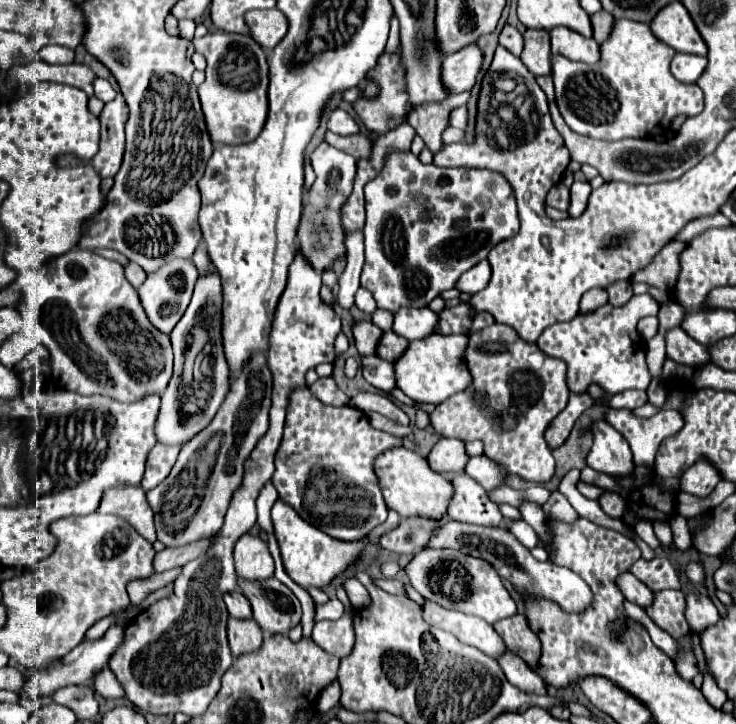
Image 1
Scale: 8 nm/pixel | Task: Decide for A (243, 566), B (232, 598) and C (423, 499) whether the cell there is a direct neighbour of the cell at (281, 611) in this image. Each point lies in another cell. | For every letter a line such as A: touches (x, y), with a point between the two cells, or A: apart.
A: touches (254, 579)
B: touches (247, 601)
C: apart

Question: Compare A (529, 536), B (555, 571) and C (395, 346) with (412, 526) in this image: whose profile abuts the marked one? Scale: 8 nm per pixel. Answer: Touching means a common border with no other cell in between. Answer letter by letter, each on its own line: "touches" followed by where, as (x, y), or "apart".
A: apart
B: touches (429, 534)
C: apart

